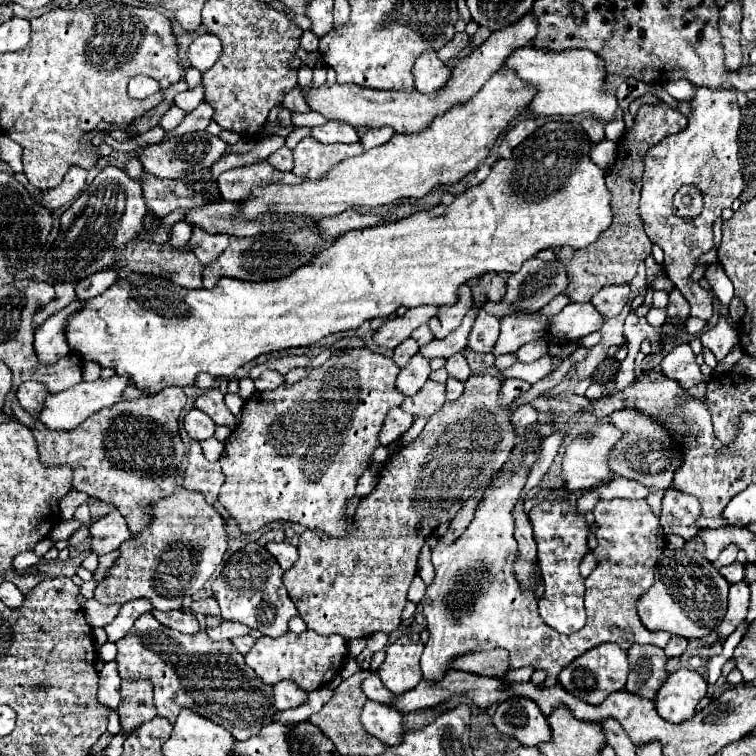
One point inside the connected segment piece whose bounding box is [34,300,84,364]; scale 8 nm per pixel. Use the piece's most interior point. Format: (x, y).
(50, 342)

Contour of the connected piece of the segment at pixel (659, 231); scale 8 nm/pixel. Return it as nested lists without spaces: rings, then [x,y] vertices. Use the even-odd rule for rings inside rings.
[[[692,86],[694,96],[690,100],[692,112],[688,116],[688,126],[678,134],[664,138],[646,154],[646,170],[642,178],[642,198],[640,216],[646,226],[646,234],[664,250],[664,270],[674,286],[692,306],[692,316],[708,320],[712,316],[712,294],[702,290],[700,284],[690,284],[692,266],[698,256],[712,248],[712,224],[720,218],[722,210],[732,206],[744,188],[740,164],[738,164],[738,128],[740,128],[740,106],[736,88],[706,88]],[[708,136],[714,136],[716,158],[706,158]],[[682,184],[694,184],[704,194],[704,210],[694,220],[676,218],[670,212],[672,198]]]

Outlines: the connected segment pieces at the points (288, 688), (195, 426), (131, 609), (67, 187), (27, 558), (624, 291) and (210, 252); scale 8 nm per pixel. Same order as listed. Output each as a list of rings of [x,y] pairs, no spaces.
[[[282,680],[272,686],[272,696],[274,696],[274,708],[276,710],[288,710],[296,708],[306,702],[306,692],[300,690],[296,684]]]
[[[192,408],[192,410],[186,414],[186,418],[184,418],[184,428],[186,428],[188,436],[194,438],[194,440],[206,440],[206,438],[212,436],[212,432],[200,432],[200,410],[196,410],[196,408]]]
[[[140,598],[140,600],[130,600],[126,604],[122,604],[118,616],[114,618],[112,624],[104,626],[106,634],[108,634],[108,640],[110,642],[116,642],[120,638],[124,638],[128,634],[128,630],[132,628],[132,624],[146,612],[152,612],[154,606],[148,598]]]
[[[72,166],[68,170],[68,174],[64,176],[60,186],[56,186],[48,192],[46,190],[42,192],[42,204],[44,206],[54,206],[54,210],[70,204],[82,192],[82,188],[86,184],[86,174],[88,174],[88,170],[84,170],[80,166]]]
[[[22,552],[18,554],[16,558],[12,558],[12,568],[28,568],[28,566],[34,566],[40,558],[32,552]]]
[[[622,284],[622,286],[606,286],[606,288],[602,288],[592,298],[592,304],[596,306],[596,310],[600,314],[604,314],[606,318],[612,318],[612,316],[620,314],[620,310],[626,306],[628,292],[630,292],[628,284]]]
[[[192,226],[192,236],[190,236],[190,250],[196,254],[196,258],[202,264],[208,264],[210,260],[216,260],[220,252],[226,250],[228,246],[228,236],[226,234],[208,234],[206,230]]]

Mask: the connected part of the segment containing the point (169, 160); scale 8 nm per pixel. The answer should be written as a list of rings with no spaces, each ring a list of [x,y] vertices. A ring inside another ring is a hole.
[[[206,130],[190,134],[186,138],[172,138],[166,140],[162,144],[148,144],[140,154],[138,160],[142,162],[144,170],[148,170],[150,174],[156,174],[158,178],[184,178],[190,172],[200,172],[210,168],[224,152],[226,152],[228,144],[224,140],[220,140],[214,134],[208,134]]]

